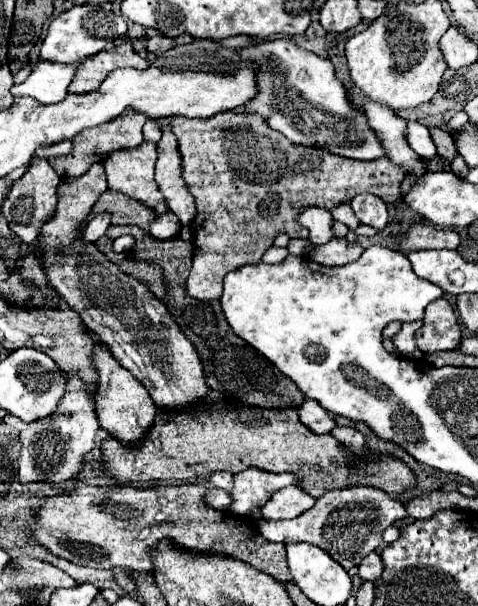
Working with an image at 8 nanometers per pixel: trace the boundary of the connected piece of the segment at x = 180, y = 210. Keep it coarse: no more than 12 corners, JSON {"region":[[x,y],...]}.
{"region":[[170,126],[158,142],[156,182],[186,226],[196,202],[182,180],[180,150]]}

